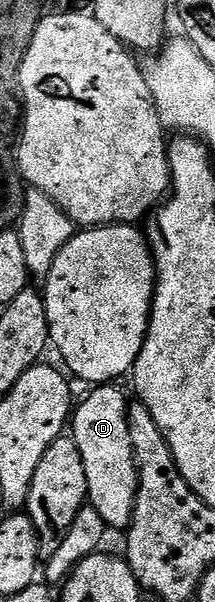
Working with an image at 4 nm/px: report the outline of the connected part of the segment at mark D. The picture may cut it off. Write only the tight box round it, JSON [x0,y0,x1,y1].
[70,386,140,529]

